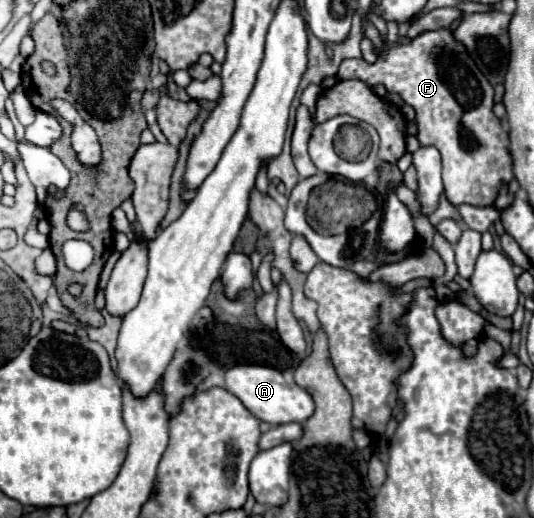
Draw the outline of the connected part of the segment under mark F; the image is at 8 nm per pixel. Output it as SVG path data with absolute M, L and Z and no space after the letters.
M448 27L422 33L408 45L386 47L384 57L376 63L366 63L364 59L346 59L340 65L338 79L358 79L366 85L382 83L388 93L398 93L406 105L416 111L416 125L418 125L418 141L420 145L436 147L442 155L444 165L444 195L452 205L468 203L474 207L488 207L496 201L500 189L512 181L512 159L508 153L508 133L502 129L500 121L492 113L494 105L494 89L488 79L480 73L464 45L456 41L454 31Z

